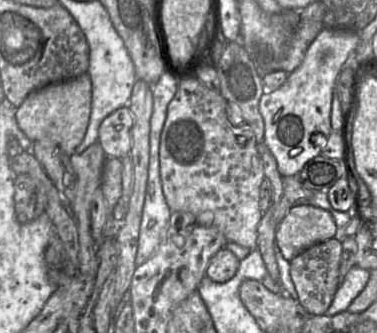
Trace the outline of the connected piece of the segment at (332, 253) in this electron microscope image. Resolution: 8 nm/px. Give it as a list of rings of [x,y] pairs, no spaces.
[[[335,237],[303,250],[290,263],[290,276],[298,294],[298,302],[310,315],[324,315],[340,285],[339,267],[342,242]]]

